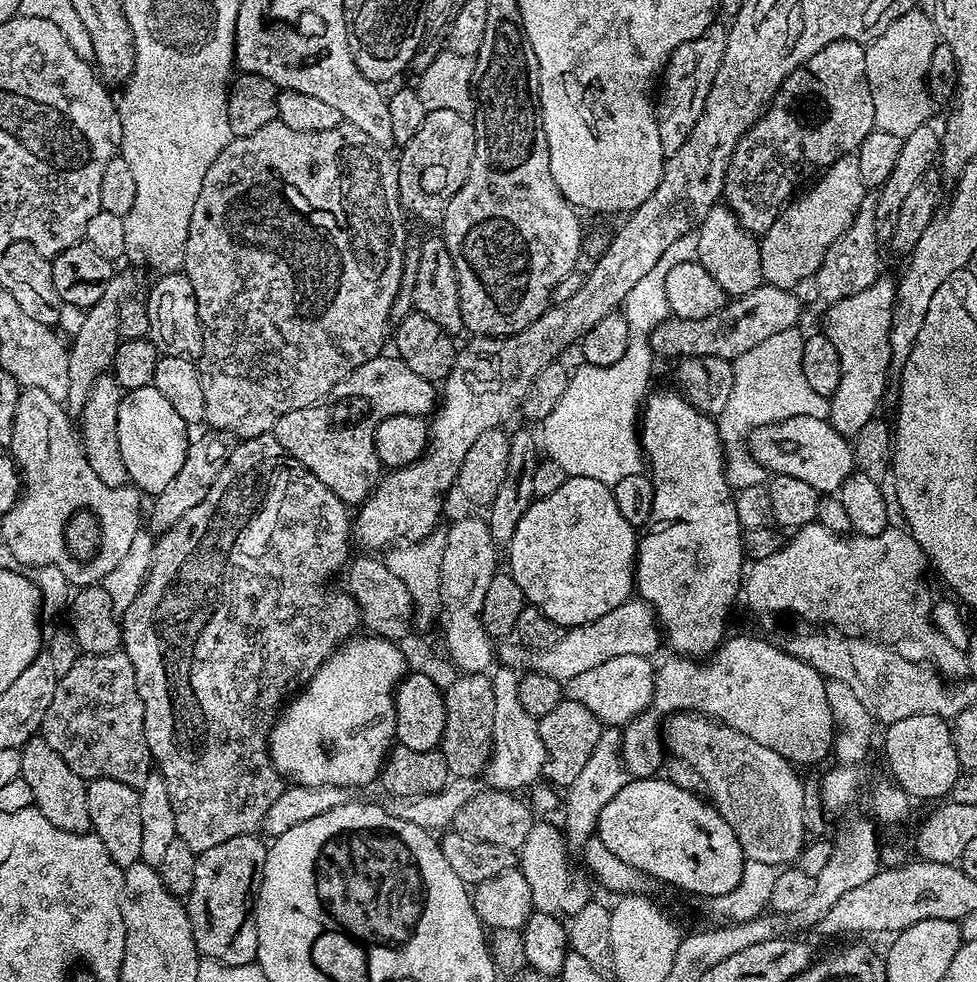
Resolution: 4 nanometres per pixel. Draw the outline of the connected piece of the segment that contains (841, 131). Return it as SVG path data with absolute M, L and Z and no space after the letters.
M853 40L830 42L825 48L818 50L818 54L814 54L814 58L810 58L805 67L788 75L780 91L765 107L760 121L741 137L732 157L728 159L723 203L727 204L747 232L762 238L766 230L774 226L778 214L793 199L803 180L811 181L821 170L844 156L855 153L862 138L866 138L866 134L870 134L875 128L872 87L868 84L866 74L865 45Z

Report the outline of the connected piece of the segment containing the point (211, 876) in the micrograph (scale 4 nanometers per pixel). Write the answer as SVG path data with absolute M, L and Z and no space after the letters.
M259 835L235 836L210 846L210 850L199 853L194 866L194 884L186 897L186 907L190 926L194 934L196 948L201 957L217 960L230 966L251 964L256 959L258 934L256 933L256 893L260 891L260 872L266 866L268 844L260 841Z

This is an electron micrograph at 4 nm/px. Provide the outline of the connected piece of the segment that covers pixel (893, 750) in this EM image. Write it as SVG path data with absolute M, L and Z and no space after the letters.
M914 714L887 725L884 736L884 756L888 759L891 779L913 801L947 797L961 774L956 747L952 741L949 721L934 714Z

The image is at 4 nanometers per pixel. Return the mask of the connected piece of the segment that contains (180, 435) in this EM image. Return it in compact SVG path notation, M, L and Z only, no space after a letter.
M151 384L133 392L125 391L124 401L118 406L118 450L122 450L122 462L126 462L129 481L141 493L156 497L170 486L170 481L182 470L190 443L190 425L182 422L170 406L170 401L162 395L162 390Z

